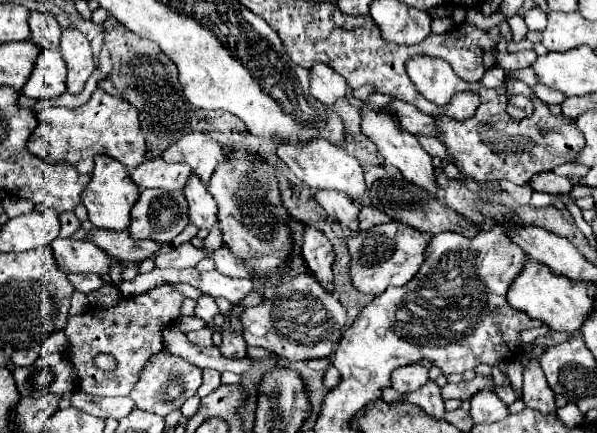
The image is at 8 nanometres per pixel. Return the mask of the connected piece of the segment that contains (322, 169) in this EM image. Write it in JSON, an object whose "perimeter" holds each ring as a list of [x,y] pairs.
{"perimeter":[[[324,139],[310,141],[306,147],[292,147],[288,143],[276,143],[278,157],[288,165],[288,169],[306,185],[312,189],[334,189],[346,193],[352,201],[356,201],[358,207],[362,207],[362,199],[366,197],[366,183],[364,183],[364,169],[356,157],[346,153],[340,147],[334,147],[332,143]]]}

